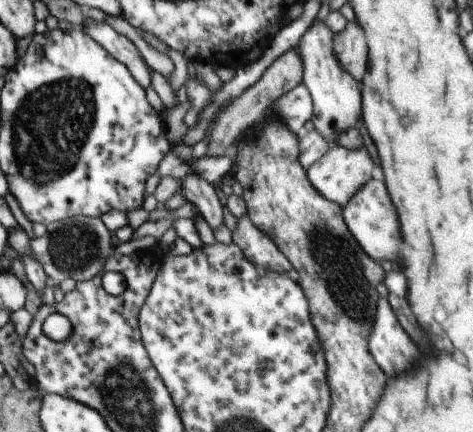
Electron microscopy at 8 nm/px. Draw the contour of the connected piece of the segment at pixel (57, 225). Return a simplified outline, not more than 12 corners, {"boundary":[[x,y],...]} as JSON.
{"boundary":[[100,217],[49,224],[31,256],[57,285],[101,275],[119,243]]}

